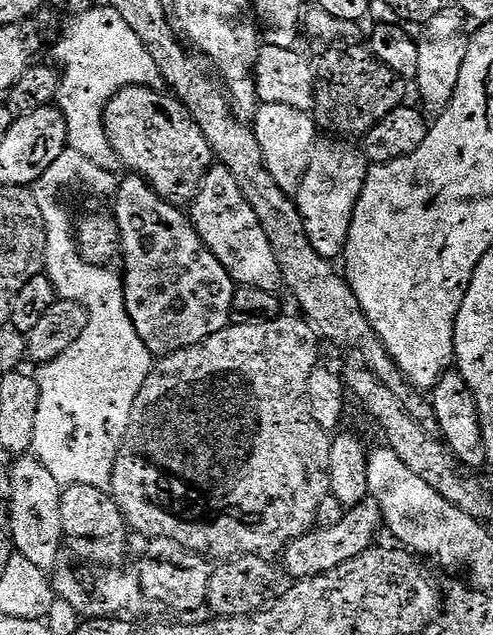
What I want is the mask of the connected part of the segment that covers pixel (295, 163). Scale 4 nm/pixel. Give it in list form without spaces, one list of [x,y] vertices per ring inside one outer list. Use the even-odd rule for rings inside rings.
[[[262,104],[255,112],[253,130],[257,145],[261,145],[261,157],[265,157],[269,173],[273,173],[273,181],[277,181],[287,195],[298,196],[299,186],[309,169],[311,154],[317,142],[314,118],[308,112],[290,108],[289,105]]]

